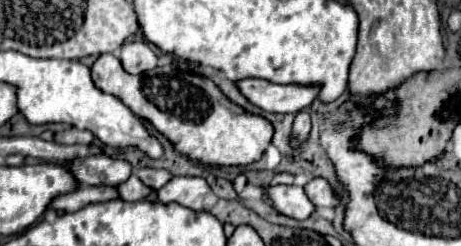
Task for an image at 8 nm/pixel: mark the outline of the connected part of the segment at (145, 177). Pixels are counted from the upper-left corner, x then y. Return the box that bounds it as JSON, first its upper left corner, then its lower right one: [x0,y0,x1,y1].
[136,169,172,191]

